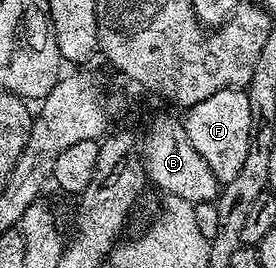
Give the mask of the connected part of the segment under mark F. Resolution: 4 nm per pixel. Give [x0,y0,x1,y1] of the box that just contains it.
[184,88,251,183]

